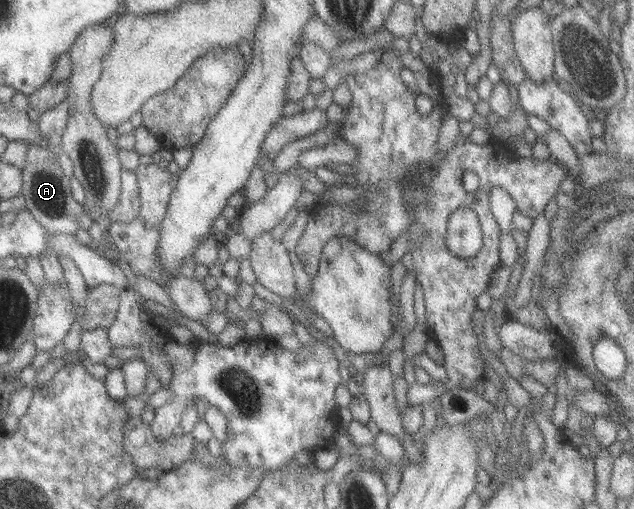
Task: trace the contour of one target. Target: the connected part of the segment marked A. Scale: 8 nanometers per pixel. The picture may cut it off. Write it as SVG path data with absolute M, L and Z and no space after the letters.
M40 144L27 146L19 193L24 198L25 209L49 236L60 233L74 235L76 230L86 231L92 224L83 207L72 199L68 179L57 164L57 152L54 149Z

